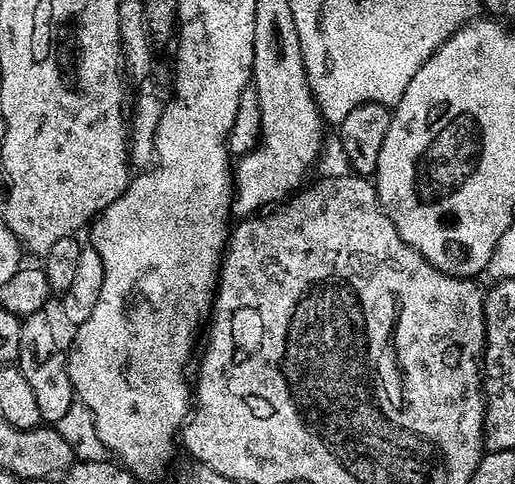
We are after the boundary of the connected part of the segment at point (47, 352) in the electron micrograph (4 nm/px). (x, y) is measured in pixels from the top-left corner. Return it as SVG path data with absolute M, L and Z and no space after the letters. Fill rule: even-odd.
M41 310L22 320L17 366L25 381L29 381L29 389L33 389L40 420L47 425L59 425L70 413L71 399L73 403L76 393L71 388L71 378L67 375L67 351L59 348L59 343L55 340L55 327L47 314L46 310Z

